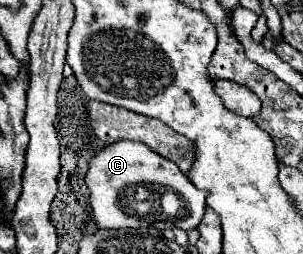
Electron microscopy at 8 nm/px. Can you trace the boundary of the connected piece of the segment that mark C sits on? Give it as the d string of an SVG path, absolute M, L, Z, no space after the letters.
M121 139L115 141L113 145L105 145L95 157L89 159L89 171L85 175L85 183L89 187L89 195L91 195L91 209L93 209L93 221L97 225L97 229L135 229L139 227L139 223L143 225L141 217L135 215L127 215L123 211L123 207L119 205L119 189L125 187L135 187L135 185L165 185L169 189L173 189L187 205L181 213L175 215L175 219L165 219L167 227L179 227L183 231L195 229L205 213L205 197L207 191L197 189L191 179L169 159L161 157L159 153L151 151L147 145L143 143L135 143L129 139Z

